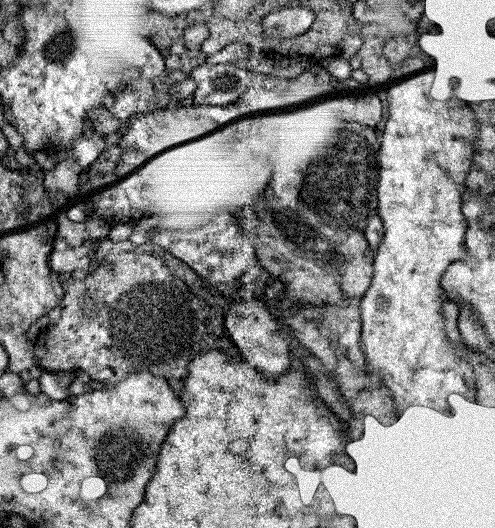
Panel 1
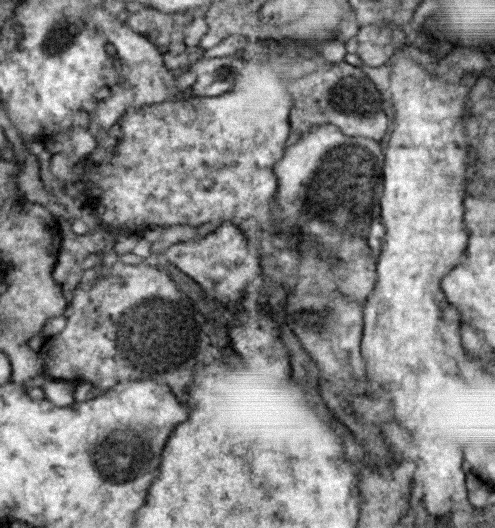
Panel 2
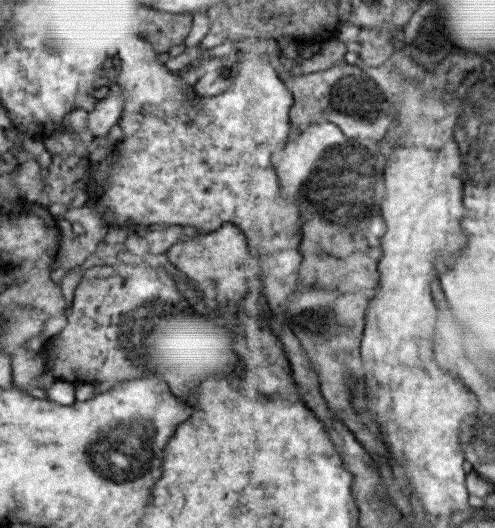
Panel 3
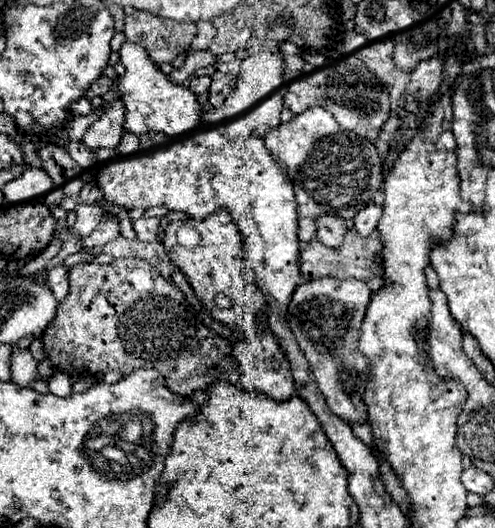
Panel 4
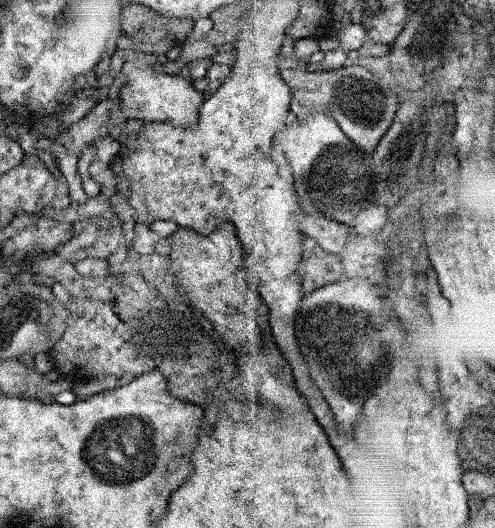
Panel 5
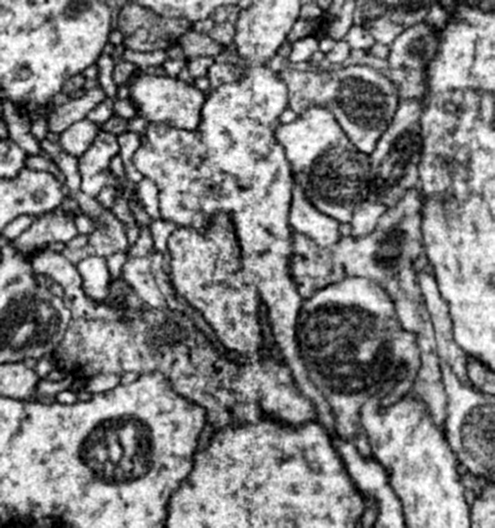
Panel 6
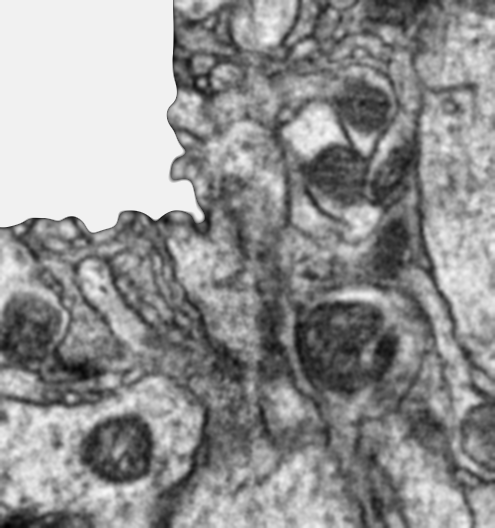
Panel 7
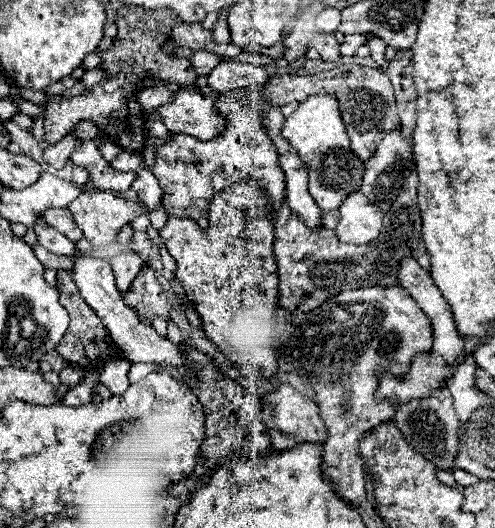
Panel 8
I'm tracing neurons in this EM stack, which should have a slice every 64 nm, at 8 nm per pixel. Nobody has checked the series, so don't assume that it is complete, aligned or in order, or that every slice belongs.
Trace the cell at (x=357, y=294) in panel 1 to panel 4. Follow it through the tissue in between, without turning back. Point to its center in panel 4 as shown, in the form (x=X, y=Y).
(x=360, y=257)

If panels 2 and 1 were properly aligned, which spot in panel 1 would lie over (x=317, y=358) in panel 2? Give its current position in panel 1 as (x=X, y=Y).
(x=316, y=354)

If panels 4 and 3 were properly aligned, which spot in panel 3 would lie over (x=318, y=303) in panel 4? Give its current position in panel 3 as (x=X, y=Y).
(x=321, y=310)

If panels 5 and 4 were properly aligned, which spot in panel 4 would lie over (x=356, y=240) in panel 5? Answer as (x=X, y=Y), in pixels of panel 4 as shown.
(x=352, y=232)

